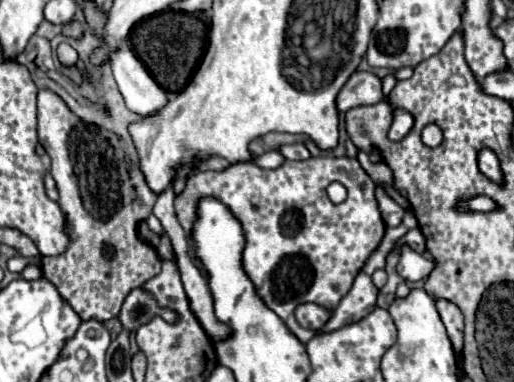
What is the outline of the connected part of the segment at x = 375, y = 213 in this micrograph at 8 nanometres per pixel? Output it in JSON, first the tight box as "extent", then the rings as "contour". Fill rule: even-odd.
{"extent":[175,156,385,344],"contour":[[[319,156],[307,158],[299,162],[287,160],[277,170],[259,168],[255,162],[237,162],[221,172],[213,170],[197,170],[193,176],[187,178],[185,190],[175,196],[175,212],[187,236],[191,236],[193,222],[197,220],[197,204],[201,198],[209,196],[223,202],[233,216],[241,222],[245,234],[245,248],[243,248],[243,270],[251,278],[259,298],[265,302],[269,310],[273,310],[285,326],[305,344],[309,342],[315,332],[301,328],[295,320],[295,308],[303,302],[313,302],[323,306],[325,310],[335,310],[341,298],[351,290],[355,276],[363,268],[369,254],[379,246],[385,224],[379,214],[379,204],[375,200],[375,182],[367,176],[361,168],[357,158],[335,158],[335,156]],[[331,182],[341,182],[349,196],[343,204],[333,204],[327,198],[325,188]]]}

